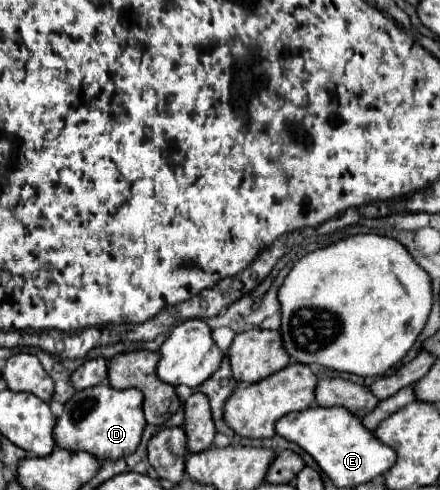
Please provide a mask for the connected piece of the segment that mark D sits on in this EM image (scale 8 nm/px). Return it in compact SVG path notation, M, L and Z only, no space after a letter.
M108 382L78 390L68 402L54 426L54 438L56 446L66 450L84 450L100 460L110 458L122 458L132 454L138 444L140 436L144 432L146 420L144 420L144 394L136 388L128 390L116 390Z

